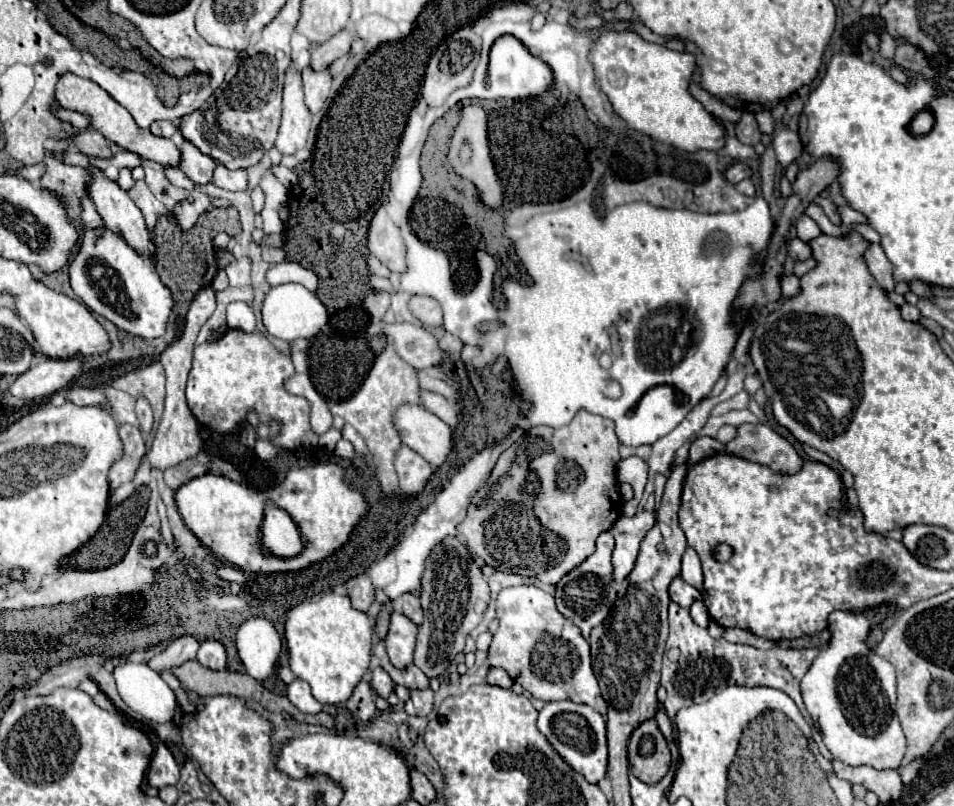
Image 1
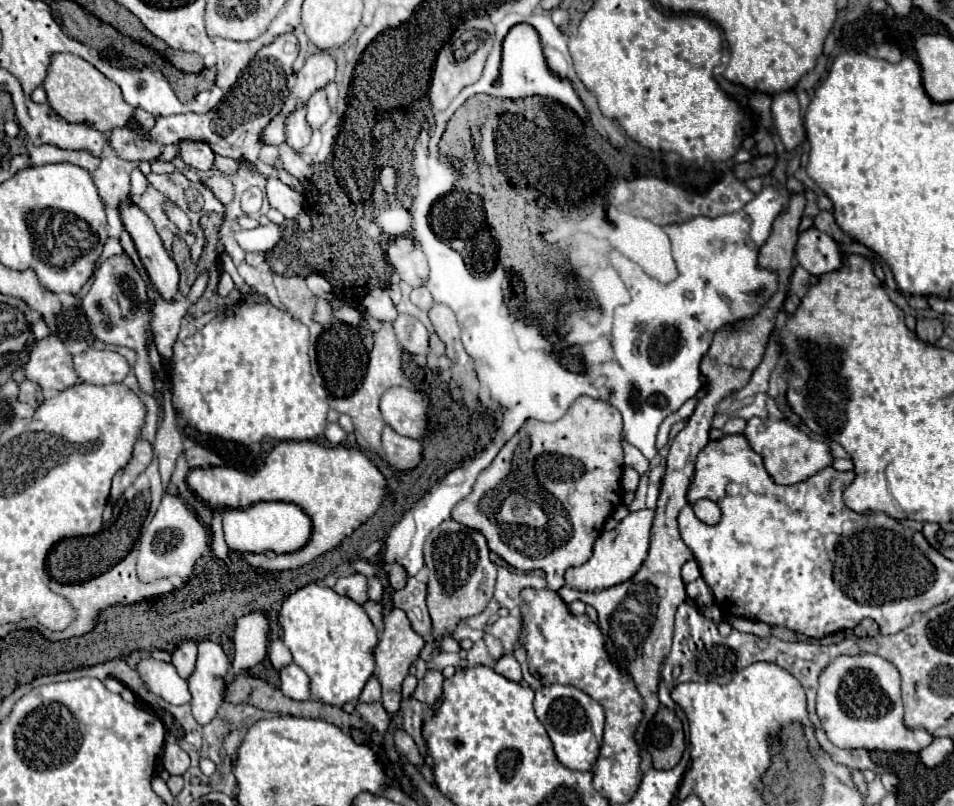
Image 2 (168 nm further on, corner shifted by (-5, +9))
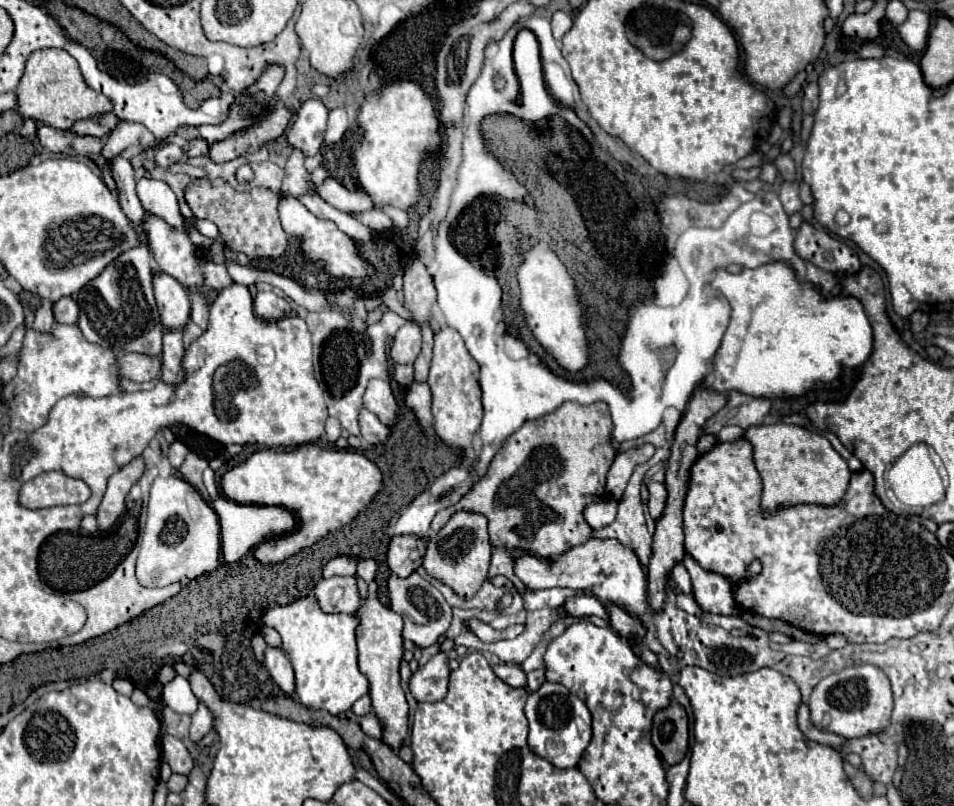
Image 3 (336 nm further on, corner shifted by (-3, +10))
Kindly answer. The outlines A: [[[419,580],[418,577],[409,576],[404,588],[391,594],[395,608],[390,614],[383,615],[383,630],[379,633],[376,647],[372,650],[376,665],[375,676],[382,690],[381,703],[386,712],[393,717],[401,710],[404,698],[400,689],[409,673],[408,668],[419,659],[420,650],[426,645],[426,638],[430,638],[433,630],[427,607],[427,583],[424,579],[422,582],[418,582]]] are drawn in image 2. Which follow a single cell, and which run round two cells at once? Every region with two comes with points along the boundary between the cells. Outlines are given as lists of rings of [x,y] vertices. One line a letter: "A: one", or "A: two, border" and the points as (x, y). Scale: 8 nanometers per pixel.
A: two, border (395, 608), (398, 607), (405, 614), (411, 627), (425, 638)

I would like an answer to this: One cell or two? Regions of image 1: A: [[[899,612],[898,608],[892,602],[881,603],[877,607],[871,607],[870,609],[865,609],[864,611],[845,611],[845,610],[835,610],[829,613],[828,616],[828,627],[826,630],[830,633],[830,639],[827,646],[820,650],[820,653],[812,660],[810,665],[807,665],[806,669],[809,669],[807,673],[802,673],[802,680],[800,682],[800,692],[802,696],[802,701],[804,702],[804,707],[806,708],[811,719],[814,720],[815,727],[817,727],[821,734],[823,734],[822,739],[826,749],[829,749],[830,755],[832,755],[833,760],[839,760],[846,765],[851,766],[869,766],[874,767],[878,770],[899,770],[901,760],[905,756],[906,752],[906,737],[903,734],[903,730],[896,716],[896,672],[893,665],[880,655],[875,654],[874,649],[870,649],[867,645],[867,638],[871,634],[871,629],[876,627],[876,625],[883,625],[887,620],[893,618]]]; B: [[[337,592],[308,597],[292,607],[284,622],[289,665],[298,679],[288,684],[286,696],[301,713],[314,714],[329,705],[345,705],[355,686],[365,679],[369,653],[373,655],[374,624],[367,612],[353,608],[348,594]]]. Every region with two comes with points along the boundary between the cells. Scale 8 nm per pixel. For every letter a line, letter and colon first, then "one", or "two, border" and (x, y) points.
A: one
B: two, border (298, 679), (304, 680), (310, 686), (310, 691), (314, 698), (325, 706)

